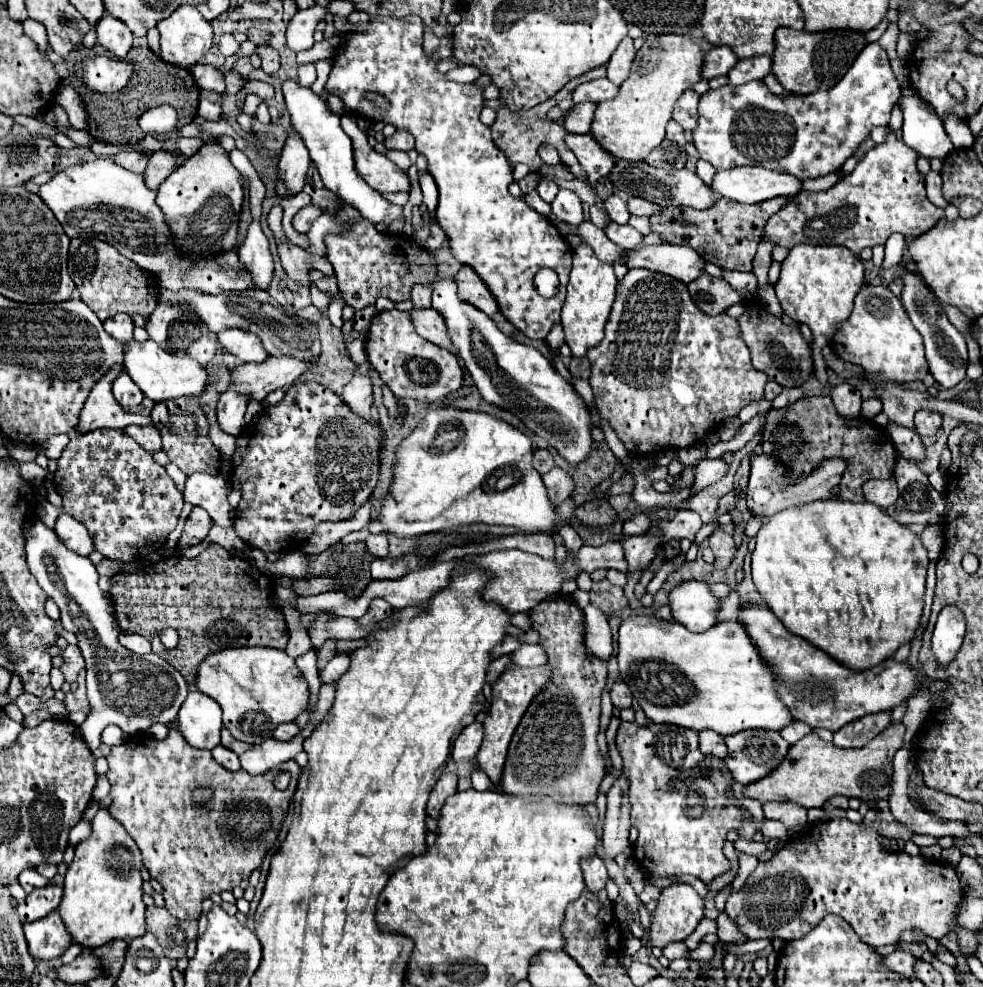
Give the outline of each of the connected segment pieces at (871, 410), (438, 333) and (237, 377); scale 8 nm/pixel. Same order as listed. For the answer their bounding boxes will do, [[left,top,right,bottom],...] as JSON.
[[861,397,882,420],[410,308,456,354],[232,356,318,402]]

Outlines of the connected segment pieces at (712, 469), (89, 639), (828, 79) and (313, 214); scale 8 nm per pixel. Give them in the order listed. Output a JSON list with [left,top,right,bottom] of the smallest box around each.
[[694,460,728,490],[26,518,188,752],[772,28,868,94],[292,202,322,232]]

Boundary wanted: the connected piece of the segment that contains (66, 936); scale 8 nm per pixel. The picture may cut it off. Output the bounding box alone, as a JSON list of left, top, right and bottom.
[24,912,72,960]

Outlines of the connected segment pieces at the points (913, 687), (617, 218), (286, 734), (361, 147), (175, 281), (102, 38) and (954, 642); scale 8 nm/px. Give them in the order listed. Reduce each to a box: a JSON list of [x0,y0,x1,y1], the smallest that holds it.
[[738,606,934,732],[604,194,630,224],[274,722,298,742],[342,114,410,192],[38,158,252,294],[96,14,134,58],[932,606,966,668]]

